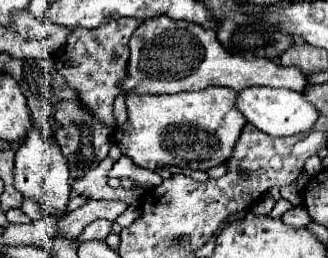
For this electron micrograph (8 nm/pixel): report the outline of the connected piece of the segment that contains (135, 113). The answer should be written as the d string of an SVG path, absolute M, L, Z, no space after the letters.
M223 86L163 96L127 94L125 102L127 122L115 128L113 140L121 148L123 156L149 170L165 166L207 170L211 166L219 166L231 156L235 140L247 122L235 108L235 90Z

